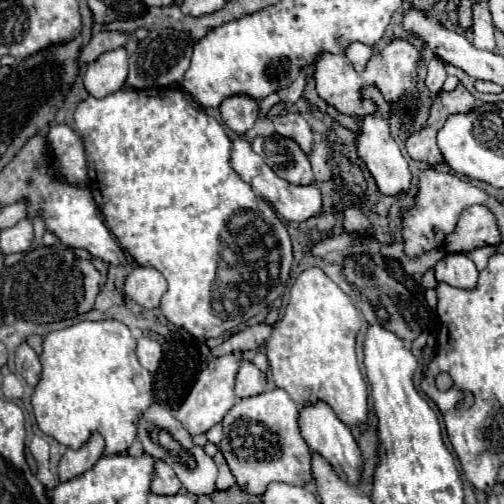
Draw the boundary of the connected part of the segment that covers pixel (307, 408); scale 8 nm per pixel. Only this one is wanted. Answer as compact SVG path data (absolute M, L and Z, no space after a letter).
M317 400L317 402L311 402L311 404L305 404L299 408L299 432L303 436L303 440L307 442L307 446L313 450L313 452L319 452L331 466L333 470L347 482L351 484L357 484L359 482L359 468L361 468L361 454L359 454L359 448L357 448L357 442L351 434L351 430L335 416L333 408L323 402L323 400Z

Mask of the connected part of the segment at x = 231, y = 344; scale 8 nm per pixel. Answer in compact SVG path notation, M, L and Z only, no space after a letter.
M255 324L255 326L245 328L243 332L237 332L231 338L227 338L221 346L213 348L211 354L215 358L219 358L219 356L227 356L231 352L253 352L253 350L261 348L269 336L271 336L271 326Z

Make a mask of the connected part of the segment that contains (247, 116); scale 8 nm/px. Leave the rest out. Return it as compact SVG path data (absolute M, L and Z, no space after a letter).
M231 96L221 104L223 122L237 134L245 134L259 116L259 102L249 96Z

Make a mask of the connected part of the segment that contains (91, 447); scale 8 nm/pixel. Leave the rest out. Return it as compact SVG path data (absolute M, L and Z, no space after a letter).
M93 432L81 448L77 448L77 450L69 448L63 454L63 458L59 460L59 480L67 482L67 480L83 474L103 454L105 454L105 440L103 440L103 436L99 432Z

